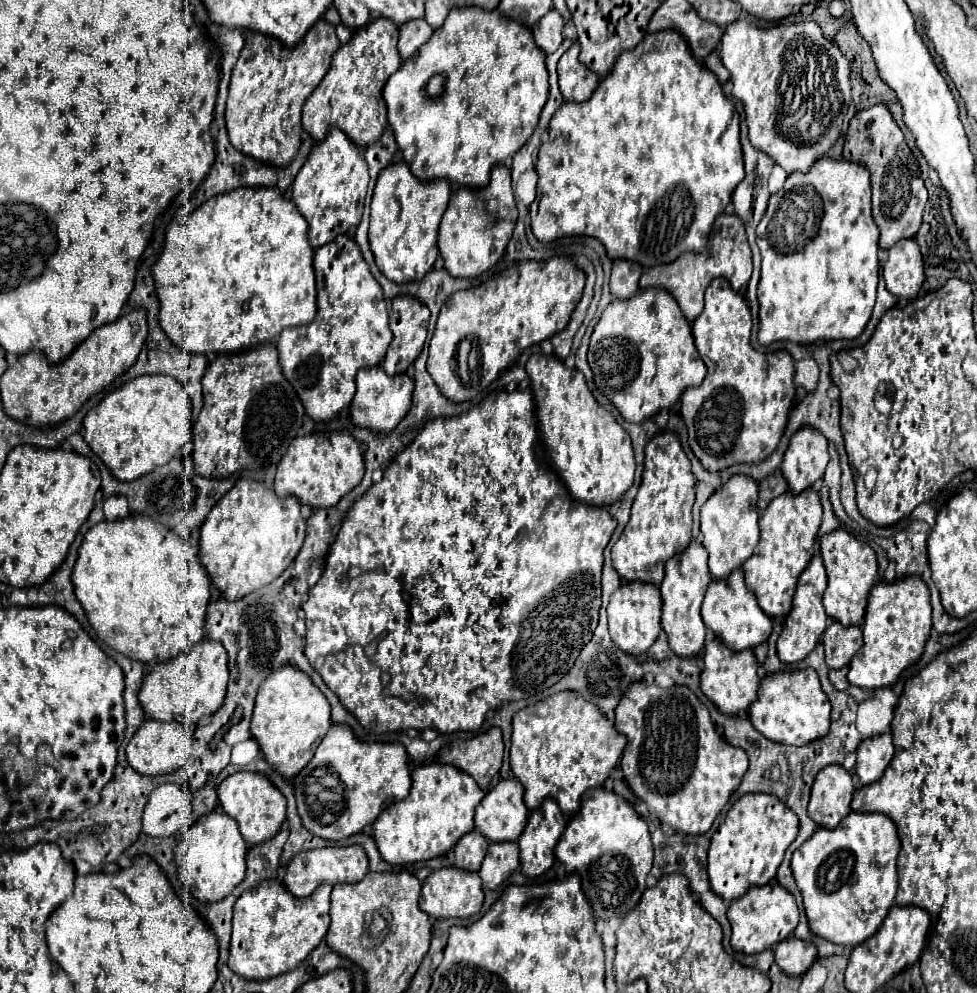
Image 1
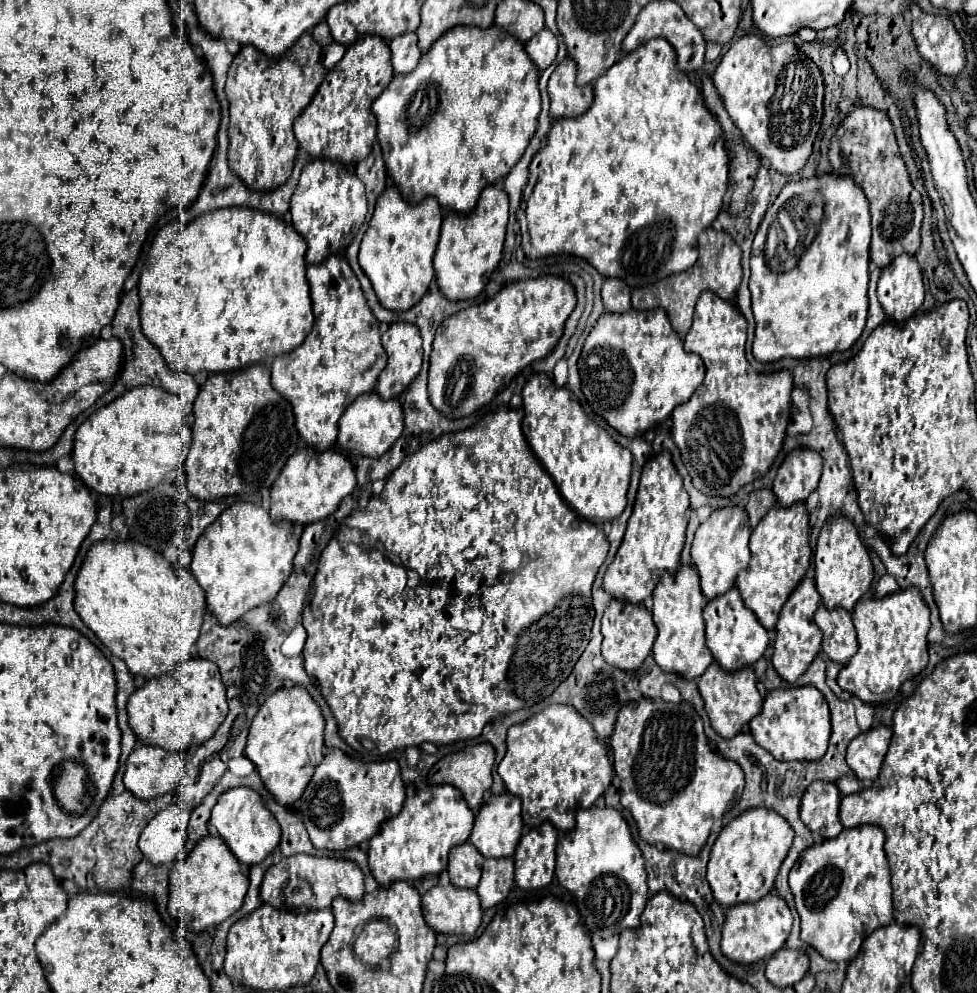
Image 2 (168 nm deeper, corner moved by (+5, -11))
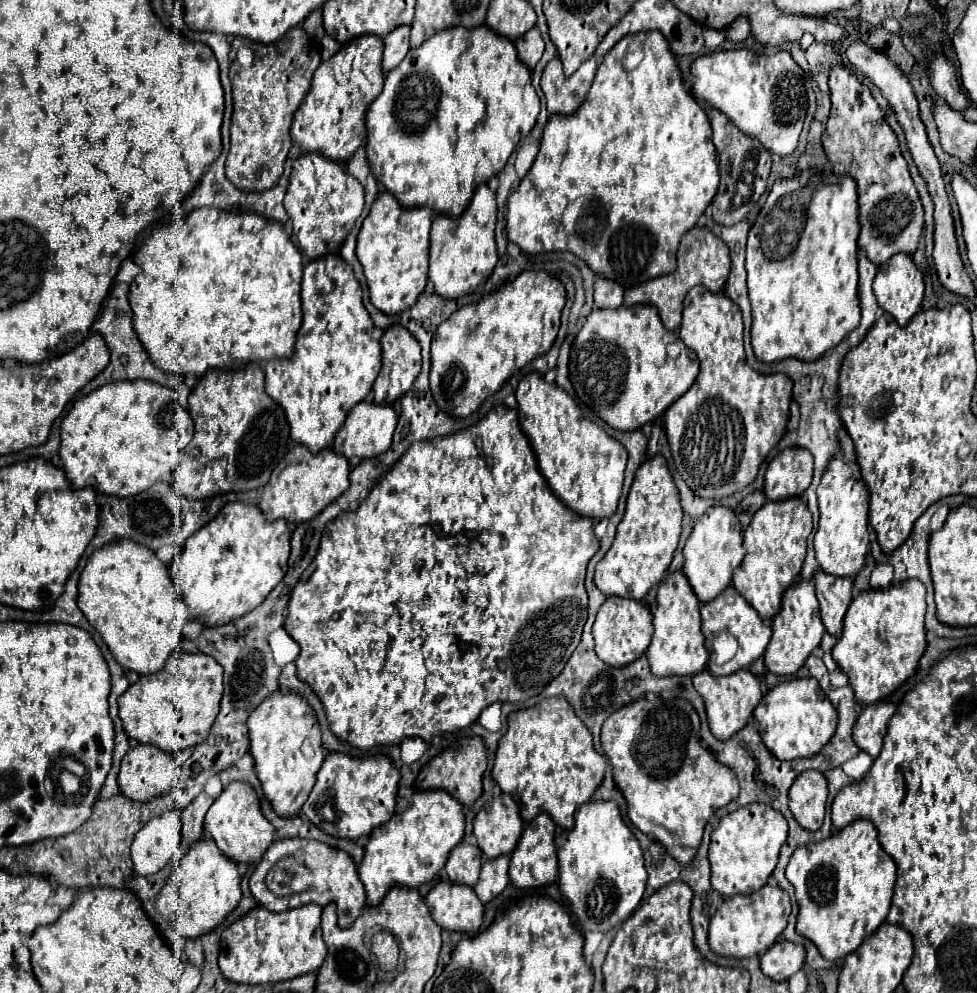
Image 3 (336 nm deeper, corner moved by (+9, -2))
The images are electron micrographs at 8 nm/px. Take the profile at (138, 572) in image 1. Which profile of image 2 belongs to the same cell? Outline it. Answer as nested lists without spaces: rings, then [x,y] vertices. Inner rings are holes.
[[[96,541],[76,575],[76,597],[74,607],[80,619],[96,633],[96,637],[122,659],[132,675],[142,675],[146,679],[172,673],[180,663],[192,657],[192,647],[200,637],[202,619],[206,615],[204,591],[196,581],[178,579],[174,565],[152,547],[138,541]]]

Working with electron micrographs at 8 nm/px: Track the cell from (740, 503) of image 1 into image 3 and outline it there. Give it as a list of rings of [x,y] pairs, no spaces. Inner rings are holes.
[[[714,506],[710,508],[694,526],[690,538],[684,546],[684,576],[688,578],[694,594],[702,602],[714,600],[730,582],[734,568],[744,558],[744,546],[742,546],[742,526],[734,514],[734,510],[726,506]]]

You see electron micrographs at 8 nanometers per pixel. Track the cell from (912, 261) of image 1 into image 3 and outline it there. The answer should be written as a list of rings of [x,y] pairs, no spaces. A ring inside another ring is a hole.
[[[896,254],[878,268],[874,278],[874,296],[878,306],[888,312],[898,326],[906,326],[920,312],[924,296],[924,278],[912,256]]]

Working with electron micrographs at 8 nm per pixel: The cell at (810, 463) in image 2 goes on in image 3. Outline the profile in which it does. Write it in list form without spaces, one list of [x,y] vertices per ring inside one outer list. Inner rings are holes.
[[[786,448],[780,452],[766,470],[764,494],[768,500],[786,500],[802,496],[812,482],[814,460],[808,450]]]

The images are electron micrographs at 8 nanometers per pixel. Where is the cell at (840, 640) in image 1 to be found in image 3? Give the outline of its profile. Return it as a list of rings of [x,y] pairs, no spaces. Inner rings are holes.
[[[818,570],[814,574],[816,584],[816,596],[820,602],[820,614],[826,630],[834,636],[842,632],[844,614],[848,610],[848,604],[852,600],[852,584],[850,578],[832,578],[824,570]]]

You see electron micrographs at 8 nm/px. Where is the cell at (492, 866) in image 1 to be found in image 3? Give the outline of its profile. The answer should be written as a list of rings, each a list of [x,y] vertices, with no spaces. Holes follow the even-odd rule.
[[[498,856],[498,858],[490,858],[490,860],[482,862],[480,880],[474,886],[482,904],[494,900],[508,886],[508,882],[510,882],[508,862],[510,862],[510,856]]]

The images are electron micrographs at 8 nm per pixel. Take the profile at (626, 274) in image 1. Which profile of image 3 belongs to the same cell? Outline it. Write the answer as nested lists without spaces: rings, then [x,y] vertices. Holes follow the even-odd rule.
[[[602,276],[596,278],[594,284],[594,308],[618,308],[622,306],[624,288],[616,282],[610,282]]]

